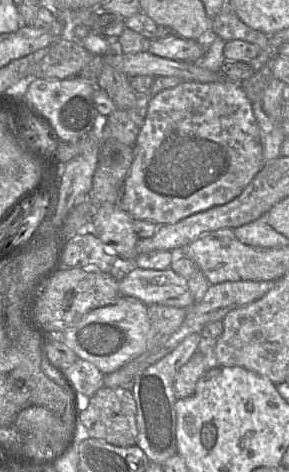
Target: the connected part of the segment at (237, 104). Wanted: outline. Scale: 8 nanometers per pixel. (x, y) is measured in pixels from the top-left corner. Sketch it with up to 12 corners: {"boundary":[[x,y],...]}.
{"boundary":[[241,84],[148,104],[121,208],[157,225],[236,198],[264,163]]}

